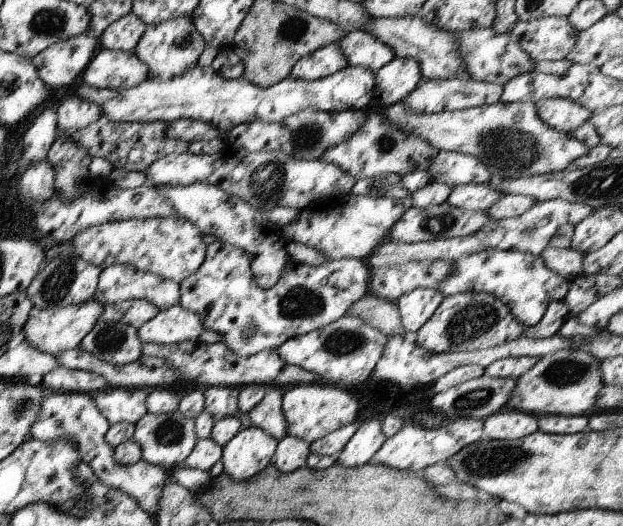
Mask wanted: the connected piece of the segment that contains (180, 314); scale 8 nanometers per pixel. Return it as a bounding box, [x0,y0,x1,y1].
[137,304,202,345]

